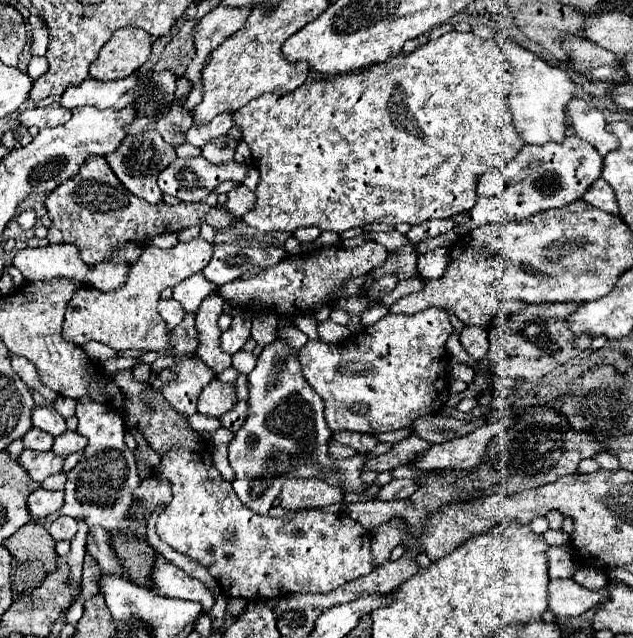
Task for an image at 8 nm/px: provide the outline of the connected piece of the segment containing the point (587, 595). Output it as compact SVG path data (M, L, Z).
M554 579L548 585L550 611L556 619L578 617L584 611L592 609L604 597L606 597L606 589L588 591L580 587L574 579Z

